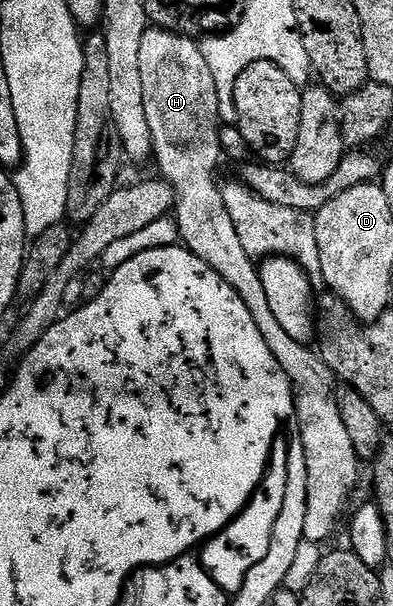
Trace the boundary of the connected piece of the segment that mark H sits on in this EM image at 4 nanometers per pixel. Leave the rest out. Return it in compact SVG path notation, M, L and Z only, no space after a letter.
M158 27L148 28L145 39L141 39L141 88L145 91L145 115L149 118L151 145L154 164L159 164L161 177L168 181L176 192L173 220L178 225L178 240L193 254L200 257L249 307L249 315L253 315L253 323L257 323L257 331L261 331L261 339L269 346L269 351L281 363L281 371L285 371L291 380L291 388L295 390L294 424L297 426L297 436L301 439L301 447L305 447L305 467L309 487L305 499L305 541L326 543L335 533L339 520L343 517L343 508L359 481L359 465L361 459L357 451L353 451L353 442L341 419L341 407L337 405L337 378L323 358L314 348L297 343L285 332L269 308L269 298L265 295L265 287L261 283L259 265L256 258L251 257L237 236L237 227L233 227L233 219L229 219L229 211L225 211L225 199L221 181L215 178L219 169L219 161L224 160L223 148L219 131L219 100L217 99L217 83L213 83L213 71L209 71L209 63L205 63L205 55L201 55L199 41L194 37L185 37L181 33L172 33L169 29Z

